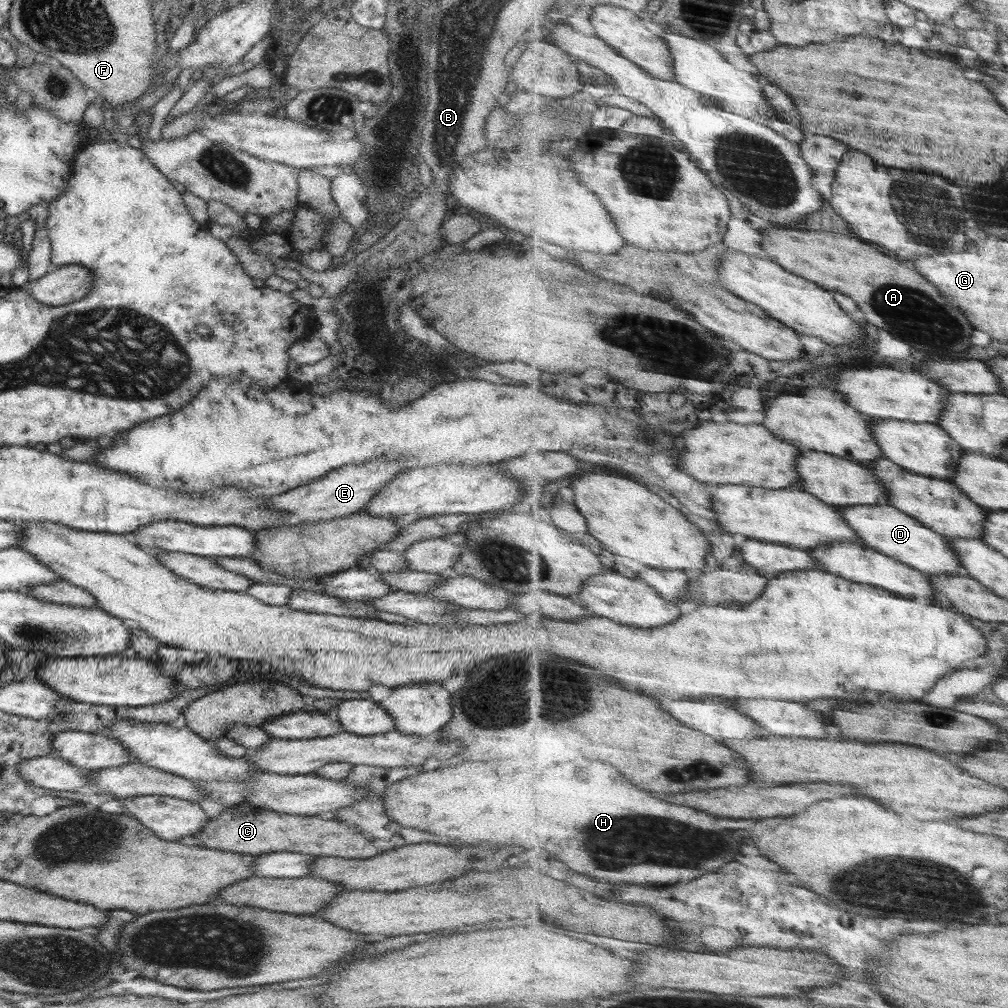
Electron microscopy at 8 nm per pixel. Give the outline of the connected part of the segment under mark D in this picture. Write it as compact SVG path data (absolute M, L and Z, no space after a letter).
M890 504L842 506L841 514L856 529L868 547L879 550L892 558L898 558L926 574L958 575L966 570L962 566L959 554L951 545L952 537L925 526L920 520L895 506Z

